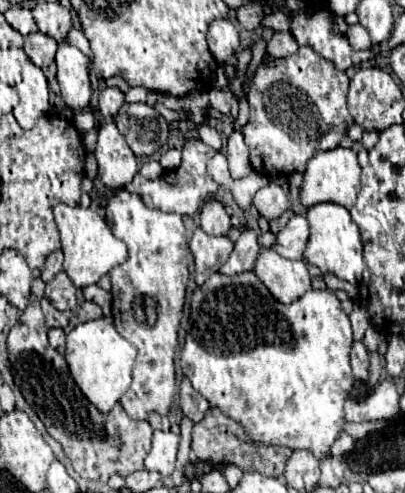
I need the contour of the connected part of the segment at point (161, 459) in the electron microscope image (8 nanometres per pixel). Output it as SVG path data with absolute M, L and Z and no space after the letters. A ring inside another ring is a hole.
M154 431L152 437L152 449L146 457L144 467L148 471L158 471L162 477L172 475L174 463L176 463L176 451L178 451L180 437L172 431Z

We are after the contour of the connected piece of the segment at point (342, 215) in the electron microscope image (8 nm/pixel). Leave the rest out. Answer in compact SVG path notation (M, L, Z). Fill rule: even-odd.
M316 203L308 209L308 223L312 237L304 253L306 261L316 265L322 273L334 273L336 277L348 283L360 283L364 257L362 257L362 239L358 225L350 219L350 211L338 203Z

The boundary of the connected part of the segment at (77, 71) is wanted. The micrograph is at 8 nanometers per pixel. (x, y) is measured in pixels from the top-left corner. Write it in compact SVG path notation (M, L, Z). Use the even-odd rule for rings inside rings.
M64 41L58 45L56 65L56 79L60 83L60 95L64 103L76 111L88 107L92 95L88 79L88 57L80 49Z

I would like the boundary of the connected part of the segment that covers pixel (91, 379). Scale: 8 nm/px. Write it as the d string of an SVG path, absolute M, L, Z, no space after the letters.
M100 317L96 321L80 323L66 335L66 361L76 385L102 413L108 413L132 383L132 367L136 359L136 347L126 341L116 329L112 317Z

